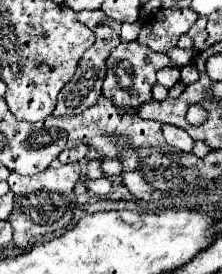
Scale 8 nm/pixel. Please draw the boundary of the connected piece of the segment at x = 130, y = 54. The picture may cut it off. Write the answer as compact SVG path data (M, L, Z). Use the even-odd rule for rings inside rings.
M138 42L118 44L106 58L106 78L104 78L102 92L106 98L110 98L122 108L124 106L136 108L144 104L144 100L146 102L152 100L152 86L156 84L156 72L166 66L173 66L172 60L166 54L152 52L146 46L140 46Z

